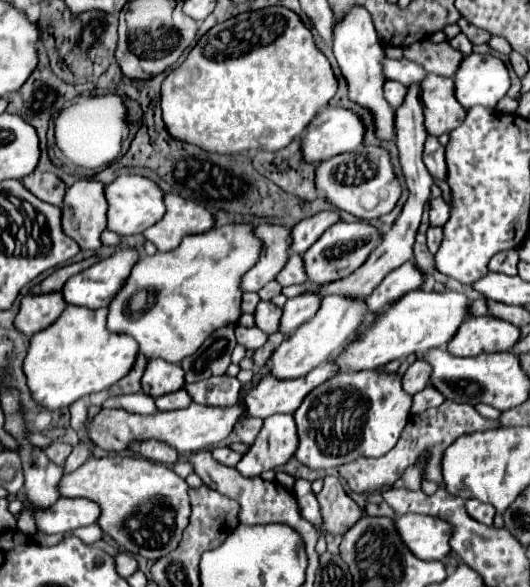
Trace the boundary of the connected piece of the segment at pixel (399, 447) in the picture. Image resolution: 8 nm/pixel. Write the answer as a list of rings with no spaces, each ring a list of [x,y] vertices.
[[[446,400],[438,408],[430,408],[430,410],[424,410],[422,414],[414,414],[408,420],[398,444],[388,454],[384,454],[382,458],[358,458],[354,462],[342,464],[338,468],[338,472],[348,482],[352,492],[358,492],[358,494],[378,492],[378,490],[392,488],[394,482],[398,480],[398,476],[402,476],[402,472],[406,468],[416,466],[422,458],[426,458],[422,478],[436,482],[440,488],[446,488],[446,486],[442,486],[442,468],[440,468],[442,454],[444,454],[446,446],[450,446],[454,440],[458,440],[464,434],[478,432],[478,430],[492,430],[492,428],[498,428],[498,426],[500,426],[498,420],[488,420],[488,418],[480,416],[476,412],[476,408],[470,406],[470,404],[460,404],[460,402]]]

